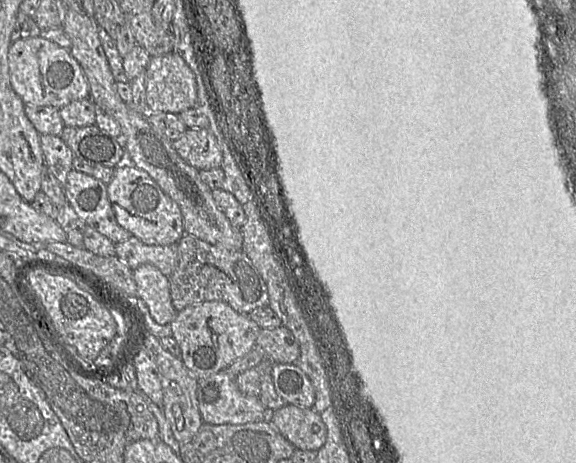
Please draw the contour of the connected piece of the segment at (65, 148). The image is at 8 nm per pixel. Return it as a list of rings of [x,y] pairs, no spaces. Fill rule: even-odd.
[[[40,135],[40,144],[46,166],[65,187],[67,175],[73,169],[72,162],[75,156],[72,150],[60,136]]]

